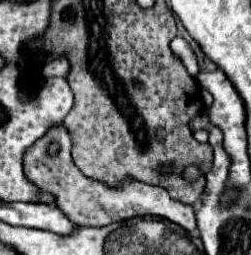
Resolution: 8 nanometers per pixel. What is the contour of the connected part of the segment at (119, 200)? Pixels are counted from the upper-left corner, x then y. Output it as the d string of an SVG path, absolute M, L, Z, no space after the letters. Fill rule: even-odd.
M63 123L51 127L41 139L37 139L37 143L25 149L23 171L27 181L37 189L41 189L41 193L51 193L55 197L55 207L59 207L67 215L67 219L79 227L103 227L113 221L123 221L137 215L165 217L187 231L193 231L197 227L193 207L173 201L163 187L153 187L147 183L139 183L135 179L123 179L119 185L109 187L103 181L85 177L71 159L71 135ZM51 141L59 141L59 145L63 145L63 151L57 157L49 157L45 153L47 143Z

